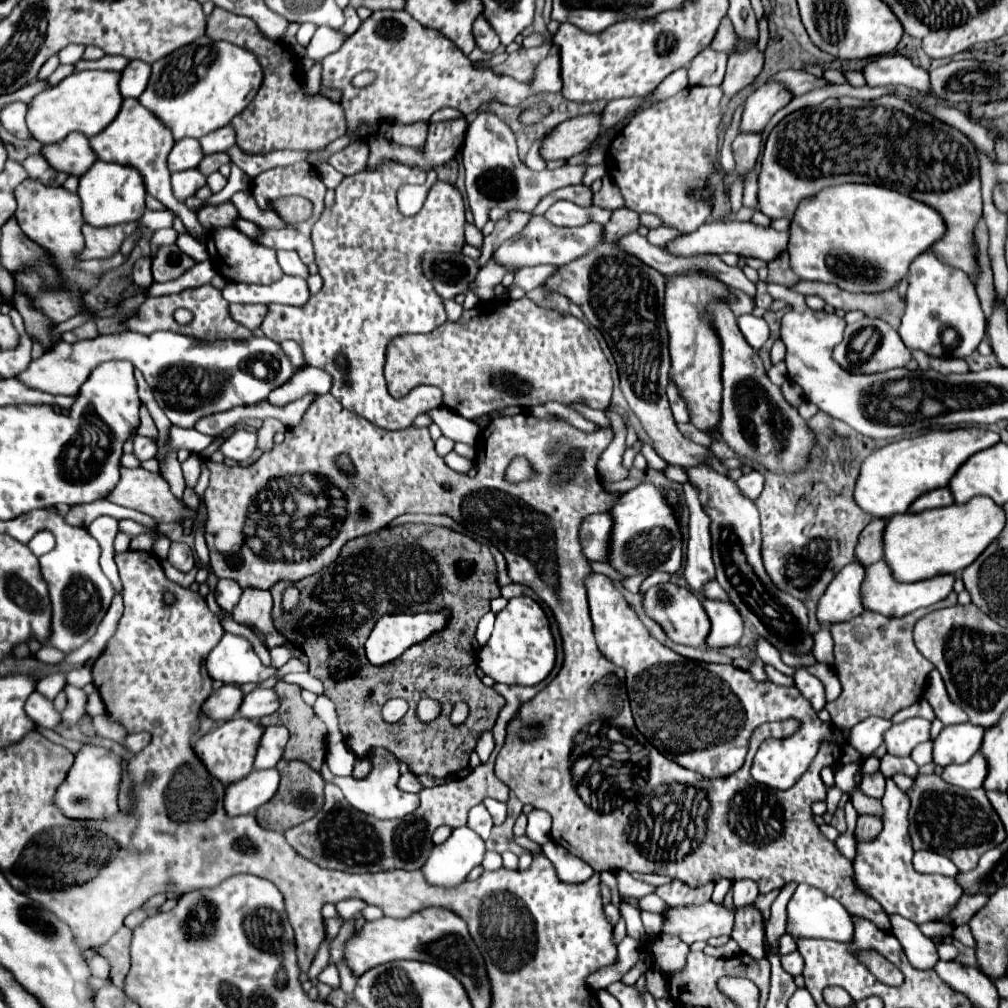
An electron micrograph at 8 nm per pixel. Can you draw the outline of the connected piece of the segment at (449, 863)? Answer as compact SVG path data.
M459 827L445 843L433 847L421 871L431 885L453 889L465 881L473 867L481 865L485 851L485 841L473 829Z

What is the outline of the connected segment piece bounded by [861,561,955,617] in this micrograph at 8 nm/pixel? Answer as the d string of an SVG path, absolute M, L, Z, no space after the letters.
M877 561L865 569L865 581L861 583L861 601L863 607L875 613L881 613L885 617L901 617L907 613L913 613L921 607L929 607L941 599L945 599L953 591L953 575L941 575L941 577L931 577L929 581L917 581L913 585L897 583L891 577L891 571L885 561Z

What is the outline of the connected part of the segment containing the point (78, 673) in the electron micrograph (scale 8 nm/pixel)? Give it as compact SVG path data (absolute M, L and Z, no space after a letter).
M89 660L84 664L83 668L77 668L74 671L68 672L67 684L83 689L84 686L92 682L91 669L95 660Z

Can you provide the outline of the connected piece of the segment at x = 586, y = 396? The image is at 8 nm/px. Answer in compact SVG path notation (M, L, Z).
M527 296L519 301L491 299L463 313L457 323L443 323L433 333L401 335L389 343L385 355L385 379L393 397L407 395L415 385L427 383L443 389L445 407L465 419L477 419L503 407L535 407L547 401L573 403L583 401L593 409L607 409L611 401L609 361L603 355L599 341L606 341L600 329L587 327L583 321L551 306L539 306Z

